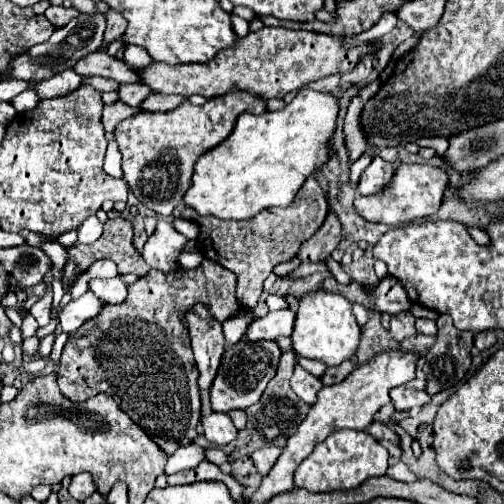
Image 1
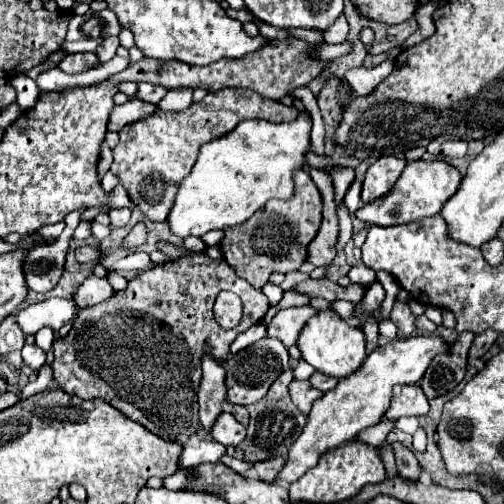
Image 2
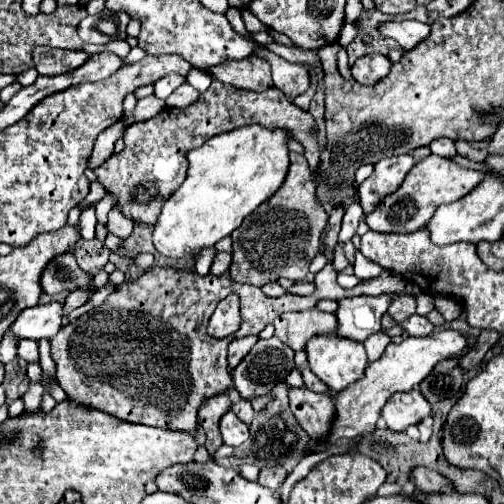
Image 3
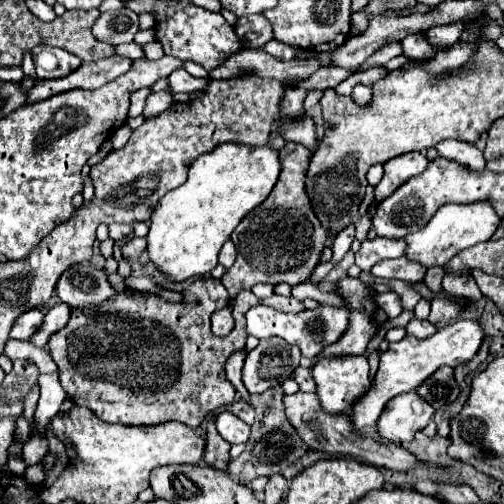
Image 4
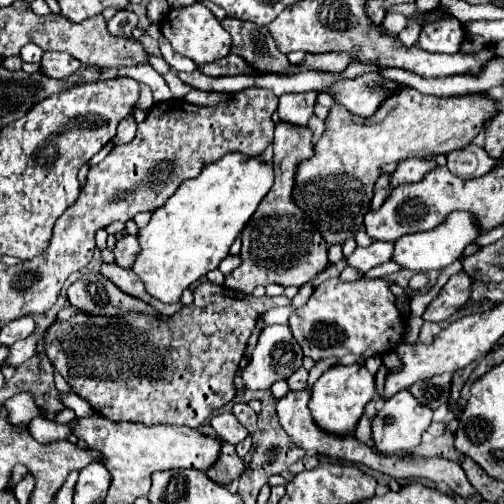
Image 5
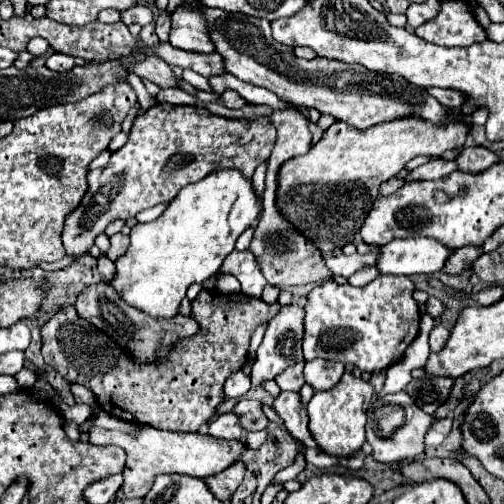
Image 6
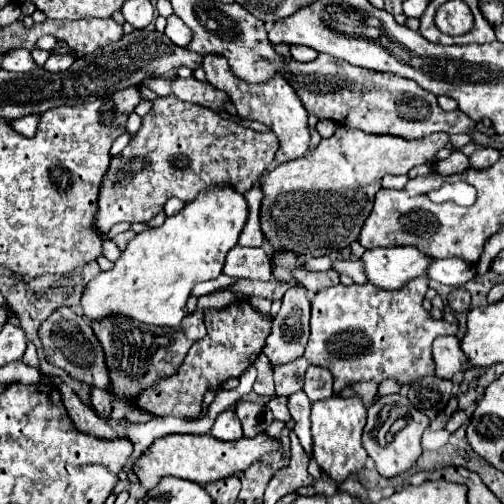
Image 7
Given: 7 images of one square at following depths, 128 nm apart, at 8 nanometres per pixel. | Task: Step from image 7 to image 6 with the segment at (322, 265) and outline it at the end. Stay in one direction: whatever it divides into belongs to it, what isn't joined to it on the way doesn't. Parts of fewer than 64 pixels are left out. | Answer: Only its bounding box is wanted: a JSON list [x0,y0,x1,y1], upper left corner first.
[326,252,374,278]

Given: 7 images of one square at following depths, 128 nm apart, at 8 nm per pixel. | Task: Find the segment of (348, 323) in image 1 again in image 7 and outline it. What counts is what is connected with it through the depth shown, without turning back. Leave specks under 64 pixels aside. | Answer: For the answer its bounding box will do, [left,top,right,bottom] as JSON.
[312,398,368,482]

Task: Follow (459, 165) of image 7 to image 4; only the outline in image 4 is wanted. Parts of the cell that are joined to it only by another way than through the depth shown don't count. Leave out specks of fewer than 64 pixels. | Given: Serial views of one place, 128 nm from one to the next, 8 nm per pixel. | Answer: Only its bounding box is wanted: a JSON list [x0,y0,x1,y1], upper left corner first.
[376,152,430,202]

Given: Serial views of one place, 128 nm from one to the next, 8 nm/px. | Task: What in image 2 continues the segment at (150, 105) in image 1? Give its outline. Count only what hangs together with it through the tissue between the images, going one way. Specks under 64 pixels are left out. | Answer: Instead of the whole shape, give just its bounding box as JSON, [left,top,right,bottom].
[158,88,192,112]

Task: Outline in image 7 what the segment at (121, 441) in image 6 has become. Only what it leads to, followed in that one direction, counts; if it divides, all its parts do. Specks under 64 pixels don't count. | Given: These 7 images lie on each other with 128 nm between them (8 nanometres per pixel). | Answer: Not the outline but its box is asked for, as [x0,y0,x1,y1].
[60,384,282,490]

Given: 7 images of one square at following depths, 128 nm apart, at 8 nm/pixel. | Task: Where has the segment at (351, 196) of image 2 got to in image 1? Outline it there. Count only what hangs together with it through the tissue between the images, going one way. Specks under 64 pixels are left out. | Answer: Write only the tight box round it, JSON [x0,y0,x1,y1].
[350,148,374,188]

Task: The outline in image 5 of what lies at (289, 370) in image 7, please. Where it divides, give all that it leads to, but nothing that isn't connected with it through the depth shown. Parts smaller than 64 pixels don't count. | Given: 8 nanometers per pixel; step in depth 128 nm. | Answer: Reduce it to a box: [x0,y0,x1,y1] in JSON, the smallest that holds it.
[286,368,308,390]

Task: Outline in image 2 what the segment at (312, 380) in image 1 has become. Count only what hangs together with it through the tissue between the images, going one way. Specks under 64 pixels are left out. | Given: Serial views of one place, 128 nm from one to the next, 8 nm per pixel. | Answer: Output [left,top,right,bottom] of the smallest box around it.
[290,380,322,416]

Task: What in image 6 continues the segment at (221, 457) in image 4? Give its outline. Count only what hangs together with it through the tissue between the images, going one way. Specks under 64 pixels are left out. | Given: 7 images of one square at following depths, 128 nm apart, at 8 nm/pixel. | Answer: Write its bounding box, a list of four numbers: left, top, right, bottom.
[206,464,244,502]

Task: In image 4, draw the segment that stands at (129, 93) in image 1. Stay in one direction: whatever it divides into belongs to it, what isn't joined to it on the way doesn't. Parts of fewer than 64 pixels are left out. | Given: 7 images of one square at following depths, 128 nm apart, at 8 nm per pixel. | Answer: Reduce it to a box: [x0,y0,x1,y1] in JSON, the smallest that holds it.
[168,68,208,92]

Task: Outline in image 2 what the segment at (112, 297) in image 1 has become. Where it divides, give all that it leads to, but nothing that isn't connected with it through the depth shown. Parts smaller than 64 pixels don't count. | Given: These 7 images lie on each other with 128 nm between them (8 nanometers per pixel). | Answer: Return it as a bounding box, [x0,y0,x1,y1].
[74,276,114,310]

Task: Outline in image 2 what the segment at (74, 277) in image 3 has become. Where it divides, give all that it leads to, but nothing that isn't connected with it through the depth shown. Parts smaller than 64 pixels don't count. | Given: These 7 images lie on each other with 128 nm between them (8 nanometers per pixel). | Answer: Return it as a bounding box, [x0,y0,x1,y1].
[26,208,86,292]

